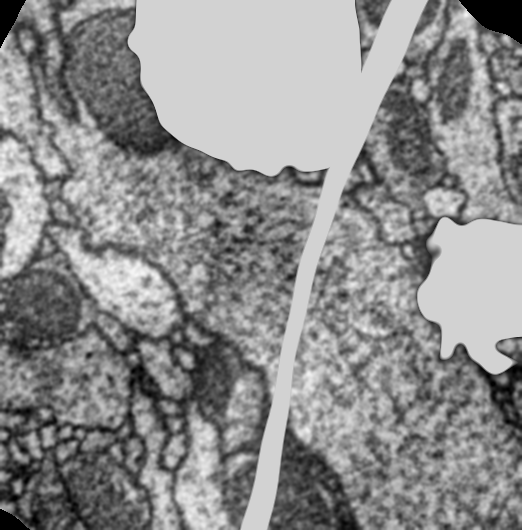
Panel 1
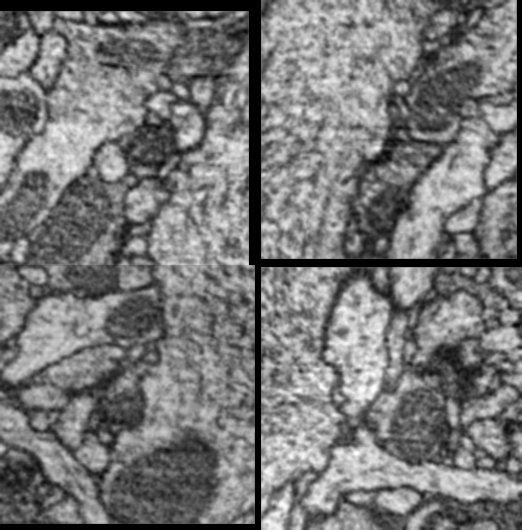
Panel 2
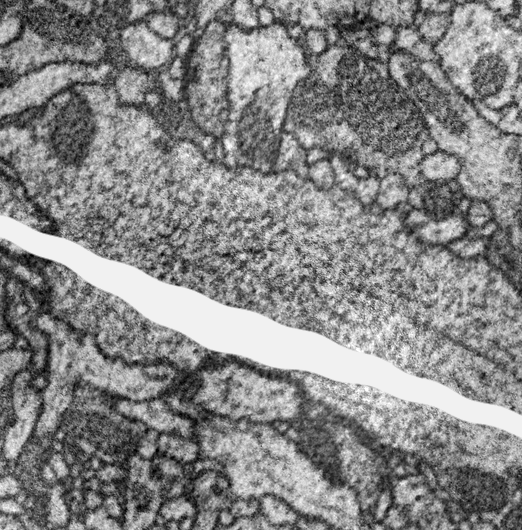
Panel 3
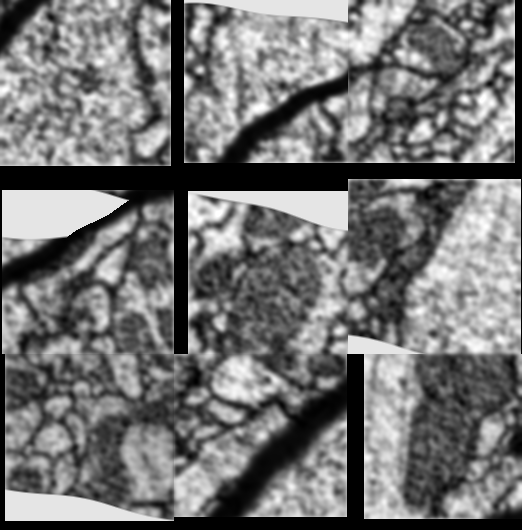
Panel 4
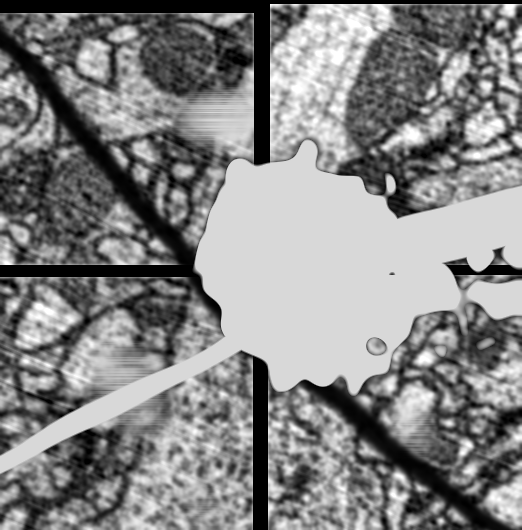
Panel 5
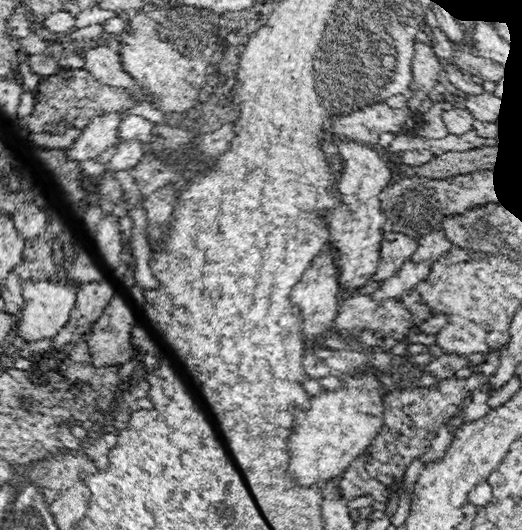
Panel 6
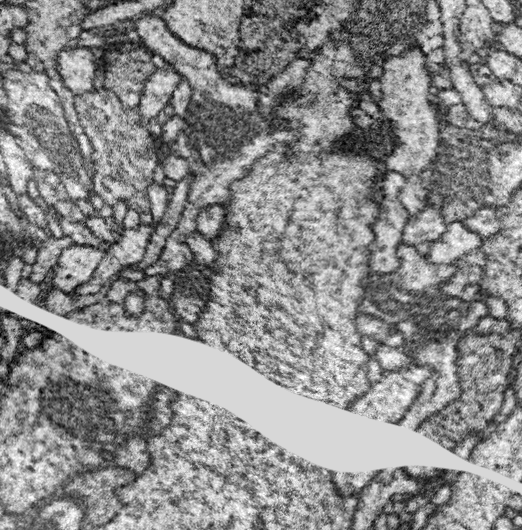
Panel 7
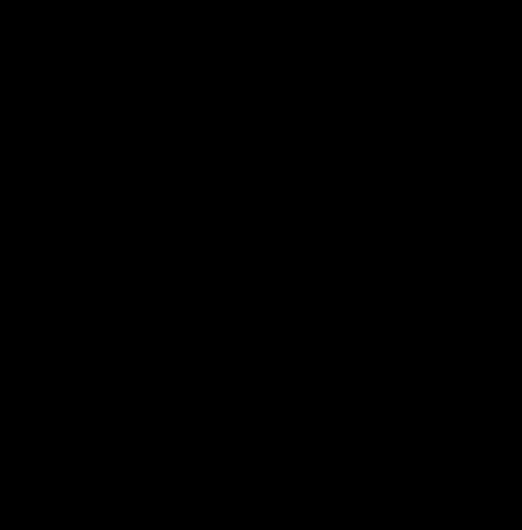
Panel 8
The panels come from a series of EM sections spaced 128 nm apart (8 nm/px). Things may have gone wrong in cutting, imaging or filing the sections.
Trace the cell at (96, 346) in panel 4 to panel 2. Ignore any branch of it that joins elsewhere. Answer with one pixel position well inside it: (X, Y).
(468, 250)

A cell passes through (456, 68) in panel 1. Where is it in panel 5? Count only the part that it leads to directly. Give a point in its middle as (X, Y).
(153, 80)

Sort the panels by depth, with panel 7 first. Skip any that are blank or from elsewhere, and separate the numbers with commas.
7, 6, 5, 4, 3, 2, 1

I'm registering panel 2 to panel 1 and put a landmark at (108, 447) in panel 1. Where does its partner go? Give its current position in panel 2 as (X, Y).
(492, 276)

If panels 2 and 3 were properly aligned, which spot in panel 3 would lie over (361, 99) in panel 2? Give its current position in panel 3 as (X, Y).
(423, 423)

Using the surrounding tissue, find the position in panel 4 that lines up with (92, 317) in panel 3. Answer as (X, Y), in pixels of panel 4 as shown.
(113, 136)

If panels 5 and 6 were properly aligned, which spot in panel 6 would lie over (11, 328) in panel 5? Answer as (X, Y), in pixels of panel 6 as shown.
(6, 338)

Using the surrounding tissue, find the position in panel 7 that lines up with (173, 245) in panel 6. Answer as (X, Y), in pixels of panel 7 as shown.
(223, 215)

